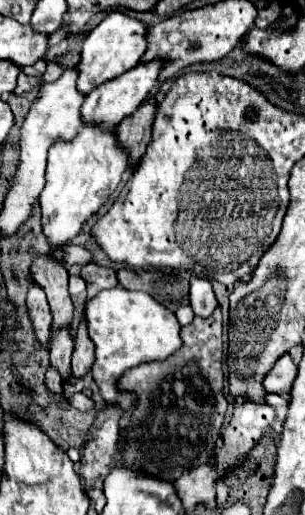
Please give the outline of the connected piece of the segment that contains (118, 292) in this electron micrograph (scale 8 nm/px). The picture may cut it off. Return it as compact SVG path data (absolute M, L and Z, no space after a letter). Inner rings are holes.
M121 286L99 292L95 298L85 302L83 316L87 320L89 338L95 344L95 362L91 370L93 378L105 400L123 400L121 408L129 408L133 396L117 396L113 380L117 380L121 372L127 372L143 362L165 360L177 348L181 348L181 326L175 314L145 292L131 292Z

